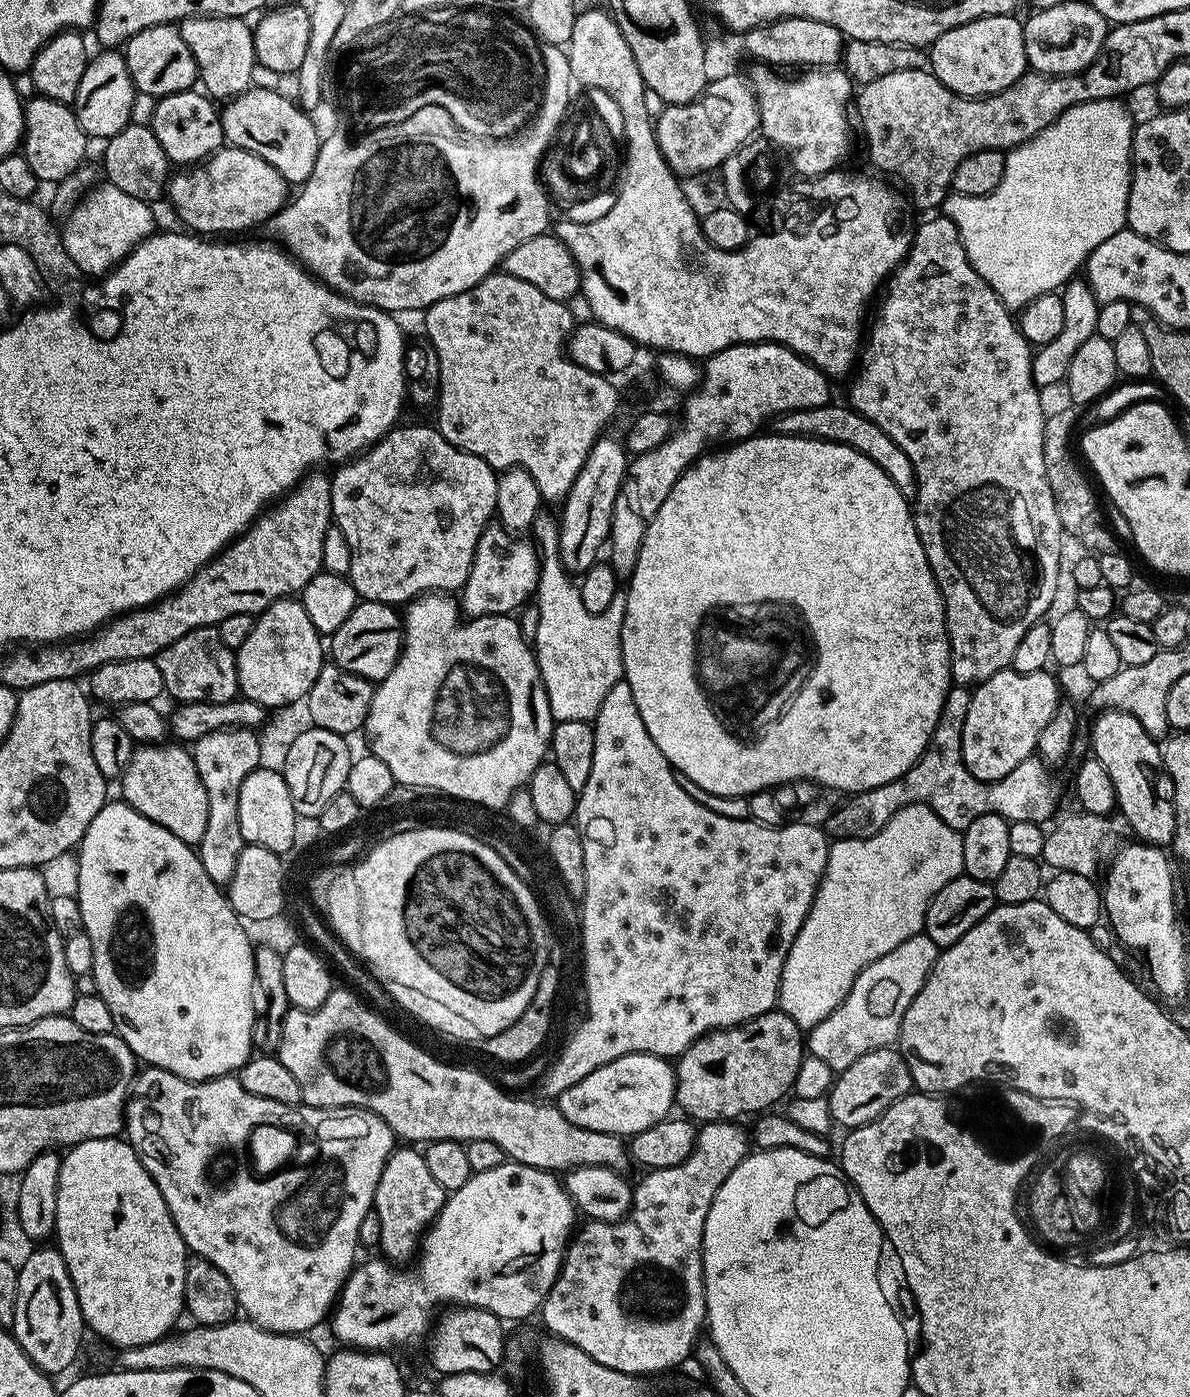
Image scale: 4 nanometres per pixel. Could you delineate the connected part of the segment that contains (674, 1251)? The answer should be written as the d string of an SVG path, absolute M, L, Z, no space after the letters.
M709 1120L707 1122L701 1123L699 1125L696 1141L694 1142L694 1148L690 1150L690 1154L686 1158L686 1162L678 1162L678 1166L670 1166L669 1168L653 1168L640 1180L640 1185L637 1183L632 1190L632 1208L628 1212L628 1215L622 1220L617 1220L615 1224L607 1224L601 1220L593 1220L591 1222L585 1223L585 1228L581 1227L579 1231L573 1235L572 1239L568 1242L568 1251L564 1254L564 1264L560 1267L560 1273L558 1278L554 1282L554 1286L550 1291L548 1291L548 1297L544 1299L542 1305L542 1317L544 1316L544 1324L549 1328L551 1335L558 1340L565 1340L570 1342L574 1346L578 1346L578 1350L582 1350L594 1360L594 1362L600 1362L602 1366L608 1366L610 1370L618 1370L619 1372L625 1372L631 1376L639 1376L641 1378L651 1377L651 1372L664 1372L667 1368L676 1368L684 1359L691 1357L693 1355L697 1340L701 1339L702 1329L706 1324L706 1317L708 1311L706 1310L706 1298L704 1297L704 1223L706 1222L706 1214L710 1210L712 1205L712 1199L714 1194L718 1194L718 1190L722 1186L722 1182L726 1182L726 1178L733 1172L734 1169L739 1166L739 1164L747 1158L750 1154L750 1136L747 1131L744 1132L739 1128L739 1123L730 1120Z

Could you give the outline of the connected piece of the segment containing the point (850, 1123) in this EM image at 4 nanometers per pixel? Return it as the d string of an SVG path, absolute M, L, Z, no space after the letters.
M895 1047L879 1048L878 1050L870 1050L870 1054L862 1054L862 1058L858 1058L858 1062L850 1062L850 1066L846 1066L846 1070L842 1070L833 1079L832 1088L828 1091L826 1097L826 1105L828 1104L828 1112L844 1127L844 1130L860 1128L864 1124L871 1124L877 1120L891 1104L898 1102L902 1097L909 1095L913 1091L912 1075L904 1061L904 1055Z

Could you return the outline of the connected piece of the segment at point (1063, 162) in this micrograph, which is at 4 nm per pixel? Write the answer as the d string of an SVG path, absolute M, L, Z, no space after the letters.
M1113 98L1111 100L1091 100L1070 106L1070 110L1066 110L1054 123L1046 126L1046 130L1034 134L1034 138L1022 142L1005 155L1002 182L998 182L998 186L994 186L994 190L990 194L982 194L981 196L950 194L945 198L942 205L942 215L950 218L950 222L954 222L954 226L958 226L958 234L962 238L966 258L970 258L970 266L974 266L974 270L978 270L980 277L991 286L994 294L998 294L1000 301L1010 310L1022 309L1042 294L1063 289L1064 285L1083 269L1091 252L1098 250L1098 246L1102 246L1102 242L1106 242L1106 238L1111 238L1112 235L1125 231L1128 223L1128 199L1130 198L1130 182L1132 181L1134 123L1132 124L1132 116L1128 113L1127 106L1120 103L1124 102Z

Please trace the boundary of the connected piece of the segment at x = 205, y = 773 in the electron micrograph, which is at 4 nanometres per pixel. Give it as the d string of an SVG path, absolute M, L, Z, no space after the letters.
M223 728L206 734L206 738L198 738L190 748L194 766L198 766L198 778L202 778L202 786L206 786L208 807L206 831L200 839L198 855L202 870L206 870L206 874L210 874L210 878L221 886L230 882L234 866L238 866L238 854L242 854L244 849L242 822L238 822L238 794L242 794L246 774L260 767L259 745L259 735L253 729Z

